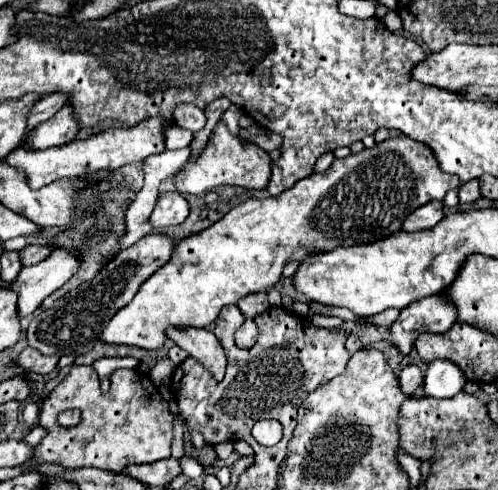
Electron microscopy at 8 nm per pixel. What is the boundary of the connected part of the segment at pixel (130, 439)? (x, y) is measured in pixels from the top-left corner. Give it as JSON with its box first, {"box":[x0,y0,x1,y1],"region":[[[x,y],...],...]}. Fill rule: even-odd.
{"box":[19,366,173,472],"region":[[[73,366],[69,374],[61,380],[59,386],[43,400],[39,426],[45,428],[45,438],[33,450],[33,456],[25,466],[19,466],[27,472],[37,464],[57,464],[63,470],[75,470],[81,466],[93,466],[101,470],[123,472],[129,464],[151,464],[171,456],[171,438],[173,438],[173,414],[163,404],[157,386],[145,384],[147,376],[119,368],[111,374],[111,390],[103,394],[99,390],[99,378],[93,366]],[[79,408],[81,422],[71,428],[63,428],[57,422],[57,416],[65,410]]]}

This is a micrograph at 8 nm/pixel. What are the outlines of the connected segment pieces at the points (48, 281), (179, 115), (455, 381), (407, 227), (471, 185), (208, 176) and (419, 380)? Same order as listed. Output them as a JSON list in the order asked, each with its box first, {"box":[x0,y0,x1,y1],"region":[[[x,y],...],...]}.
[{"box":[11,252,77,318],"region":[[[53,252],[47,260],[23,268],[15,282],[11,284],[11,292],[17,294],[17,314],[21,318],[33,314],[41,302],[59,290],[73,274],[77,272],[77,256],[75,252]]]},{"box":[174,103,206,132],"region":[[[193,103],[180,104],[175,108],[174,118],[176,125],[197,132],[201,130],[206,122],[206,116],[198,106]]]},{"box":[425,360,465,396],"region":[[[435,360],[425,372],[427,396],[455,396],[465,388],[463,372],[449,360]]]},{"box":[401,200,445,232],"region":[[[435,200],[435,202],[427,202],[427,204],[423,204],[421,208],[417,208],[415,212],[411,212],[411,214],[405,218],[401,230],[405,230],[405,232],[415,232],[415,230],[433,228],[443,216],[445,216],[445,212],[443,212],[443,202],[437,202],[437,200]]]},{"box":[459,180,481,204],"region":[[[469,180],[459,188],[459,200],[461,204],[473,204],[481,196],[481,182],[479,180]]]},{"box":[175,124,273,194],"region":[[[217,124],[209,136],[209,142],[195,164],[185,164],[181,172],[175,176],[175,186],[179,192],[187,194],[203,194],[217,186],[241,186],[247,190],[265,190],[271,178],[271,164],[273,160],[265,150],[257,144],[231,136],[225,124]]]},{"box":[399,366,423,396],"region":[[[405,366],[399,374],[399,384],[401,384],[401,390],[405,390],[409,396],[415,392],[417,386],[423,384],[423,372],[419,370],[419,366]]]}]

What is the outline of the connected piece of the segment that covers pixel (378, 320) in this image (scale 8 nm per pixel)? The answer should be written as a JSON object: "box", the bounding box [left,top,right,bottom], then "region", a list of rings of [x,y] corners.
{"box":[357,310,399,328],"region":[[[385,310],[385,312],[381,312],[377,316],[371,316],[371,318],[359,318],[357,324],[373,324],[373,326],[389,328],[397,320],[397,316],[399,316],[399,310]]]}

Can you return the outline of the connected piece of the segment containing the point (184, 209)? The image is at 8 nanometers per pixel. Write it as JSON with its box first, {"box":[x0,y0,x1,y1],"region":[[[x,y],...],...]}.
{"box":[149,192,189,228],"region":[[[163,192],[157,200],[149,222],[153,228],[167,228],[181,224],[189,216],[189,202],[179,192]]]}

